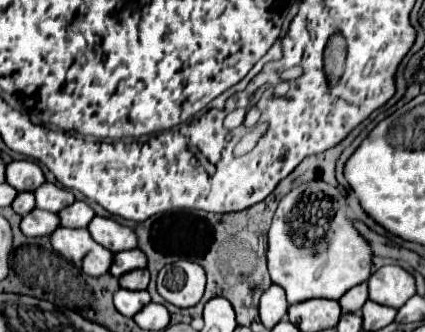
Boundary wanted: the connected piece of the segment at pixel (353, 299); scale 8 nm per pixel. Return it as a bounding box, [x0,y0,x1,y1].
[340,281,368,313]

